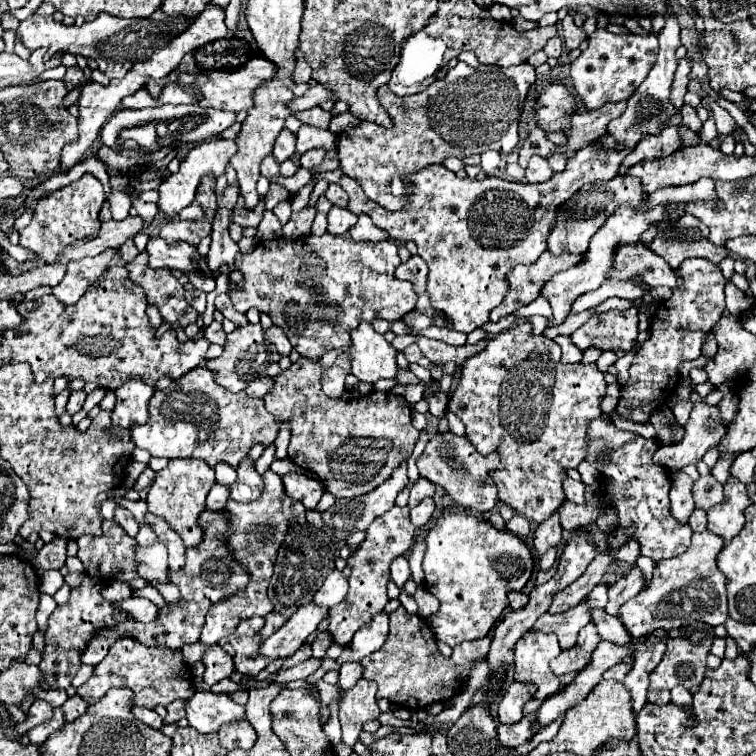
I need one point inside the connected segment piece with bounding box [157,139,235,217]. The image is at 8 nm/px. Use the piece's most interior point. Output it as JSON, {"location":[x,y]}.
{"location":[177,191]}

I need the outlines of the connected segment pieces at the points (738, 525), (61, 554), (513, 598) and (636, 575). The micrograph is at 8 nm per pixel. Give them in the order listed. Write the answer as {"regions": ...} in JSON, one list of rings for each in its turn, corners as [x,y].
{"regions":[[[[729,479],[725,483],[725,501],[707,511],[707,529],[719,535],[723,543],[729,543],[743,529],[743,511],[749,505],[751,499],[747,497],[745,485],[739,485],[739,481]]],[[[55,537],[51,543],[43,545],[43,549],[33,559],[35,571],[41,573],[47,569],[61,569],[65,565],[65,559],[67,559],[65,545],[67,545],[67,541],[59,541],[59,537]]],[[[511,591],[507,597],[509,597],[509,609],[521,609],[529,601],[527,593],[523,593],[523,591]]],[[[633,565],[627,575],[623,575],[617,583],[609,587],[609,603],[605,605],[605,611],[611,615],[617,615],[619,603],[635,597],[643,589],[643,585],[645,585],[645,575],[637,565]]]]}

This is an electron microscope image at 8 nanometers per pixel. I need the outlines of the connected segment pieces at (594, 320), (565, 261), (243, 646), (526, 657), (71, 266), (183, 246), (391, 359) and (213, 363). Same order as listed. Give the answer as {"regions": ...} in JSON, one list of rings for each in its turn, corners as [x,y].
{"regions":[[[[631,307],[627,311],[605,311],[595,313],[585,325],[581,325],[573,335],[571,341],[579,345],[579,349],[587,347],[599,347],[603,351],[607,349],[621,349],[629,351],[635,345],[637,339],[637,307]]],[[[543,253],[533,265],[519,265],[517,269],[511,269],[507,273],[507,281],[511,283],[511,289],[503,303],[491,311],[491,321],[497,323],[503,315],[509,315],[517,311],[519,307],[535,301],[543,289],[543,285],[559,271],[579,263],[581,257],[571,257],[571,255],[561,255],[553,257],[551,253]]],[[[251,617],[241,621],[235,631],[227,637],[235,649],[235,670],[243,675],[256,676],[270,661],[259,652],[255,633],[263,627],[263,617]]],[[[525,633],[515,645],[515,681],[535,685],[531,699],[543,701],[561,685],[570,683],[574,673],[558,677],[551,671],[549,661],[561,653],[557,637],[551,633]]],[[[105,249],[101,255],[83,257],[79,261],[67,263],[67,273],[63,281],[53,287],[53,295],[61,303],[67,303],[67,305],[77,303],[79,297],[87,293],[87,289],[91,289],[95,283],[103,279],[115,255],[117,255],[115,249]]],[[[161,237],[149,239],[147,253],[149,253],[151,267],[179,269],[183,273],[197,273],[213,279],[229,271],[229,265],[221,265],[217,271],[211,271],[207,265],[207,257],[197,251],[197,245],[191,245],[185,241],[181,241],[179,245],[167,245]]],[[[363,321],[363,325],[351,331],[351,339],[351,373],[359,381],[375,383],[397,377],[397,349],[371,323]]],[[[247,323],[245,327],[237,327],[233,333],[227,335],[227,343],[223,347],[223,355],[217,357],[217,359],[207,359],[205,367],[219,373],[219,383],[225,389],[229,389],[231,393],[239,393],[251,381],[255,381],[257,377],[263,377],[267,367],[271,363],[279,363],[279,359],[281,359],[281,355],[277,353],[277,349],[265,343],[265,331],[263,331],[261,323],[257,323],[257,325]]]]}

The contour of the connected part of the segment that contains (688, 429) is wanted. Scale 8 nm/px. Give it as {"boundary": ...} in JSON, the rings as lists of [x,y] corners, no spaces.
{"boundary":[[[697,401],[687,425],[683,427],[683,439],[673,447],[659,447],[653,455],[653,461],[659,465],[667,465],[669,469],[681,469],[689,463],[697,465],[707,453],[707,449],[711,449],[723,439],[723,425],[725,423],[717,405]]]}

